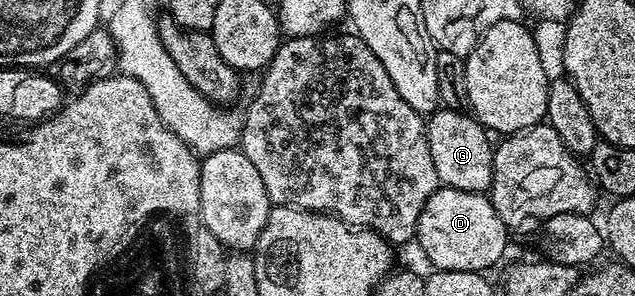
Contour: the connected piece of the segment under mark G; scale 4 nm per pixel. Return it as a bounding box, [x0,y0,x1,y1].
[426,109,494,193]

